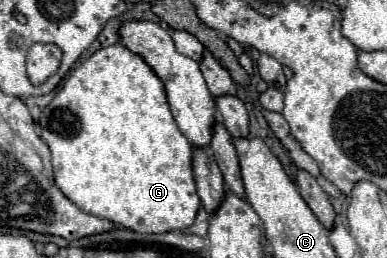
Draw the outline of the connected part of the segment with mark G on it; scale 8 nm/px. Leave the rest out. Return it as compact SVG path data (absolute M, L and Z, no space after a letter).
M114 44L114 46L106 46L96 50L90 58L86 58L84 62L80 62L60 84L54 100L42 110L40 120L38 120L38 134L40 138L48 144L50 152L52 152L52 168L54 168L54 184L60 188L60 192L72 200L80 210L106 218L122 228L140 232L140 234L152 234L152 232L170 232L170 230L184 230L194 222L194 216L198 212L200 206L200 198L196 194L196 186L194 186L194 176L192 176L192 144L188 142L188 138L178 130L170 108L168 108L168 100L166 100L166 92L162 82L156 78L156 74L152 72L152 68L136 54L132 54L128 48L124 48L122 44Z

